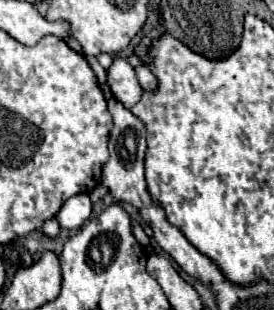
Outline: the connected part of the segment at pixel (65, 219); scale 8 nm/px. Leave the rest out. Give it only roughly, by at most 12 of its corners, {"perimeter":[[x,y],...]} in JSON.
{"perimeter":[[88,193],[64,203],[56,219],[64,229],[82,227],[92,213]]}

